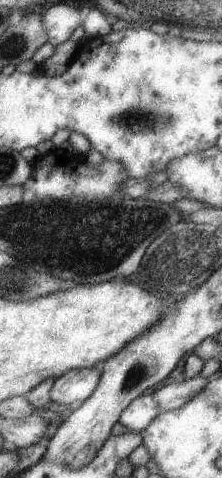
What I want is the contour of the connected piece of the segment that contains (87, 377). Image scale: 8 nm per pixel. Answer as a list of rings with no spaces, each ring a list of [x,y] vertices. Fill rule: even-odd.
[[[96,367],[70,370],[55,379],[50,392],[50,399],[60,405],[74,402],[84,403],[98,387],[101,373]]]

